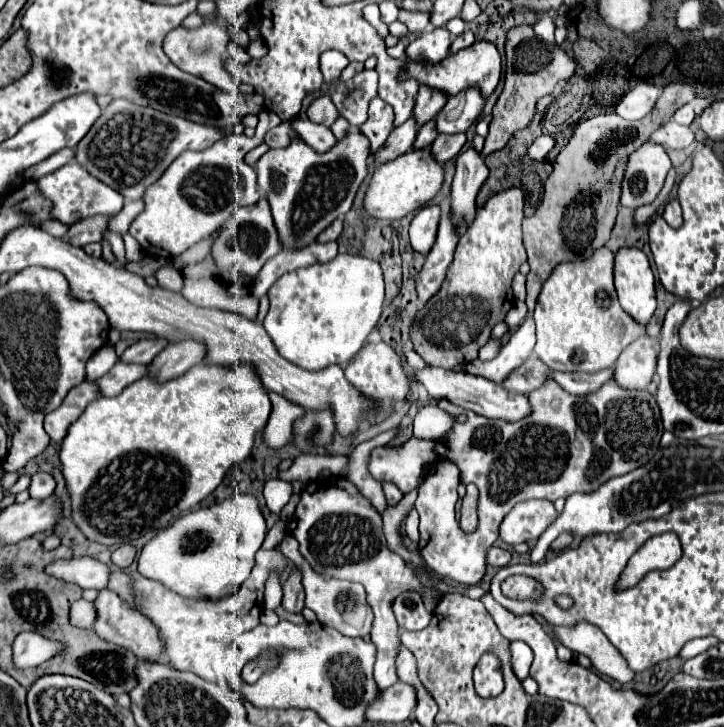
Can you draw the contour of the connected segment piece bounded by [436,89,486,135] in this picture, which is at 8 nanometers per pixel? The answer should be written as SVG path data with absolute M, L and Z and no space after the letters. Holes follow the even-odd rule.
M478 89L460 91L452 99L448 99L444 109L438 113L438 117L436 117L438 133L448 133L448 135L464 133L480 117L484 103L486 103L486 99L480 95ZM452 109L460 109L460 115L458 115L458 119L446 121L446 113Z

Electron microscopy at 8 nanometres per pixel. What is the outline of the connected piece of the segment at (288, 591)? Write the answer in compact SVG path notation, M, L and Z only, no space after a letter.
M300 573L290 575L284 585L284 597L282 597L282 609L288 613L302 613L304 609L304 587L302 587L302 577Z

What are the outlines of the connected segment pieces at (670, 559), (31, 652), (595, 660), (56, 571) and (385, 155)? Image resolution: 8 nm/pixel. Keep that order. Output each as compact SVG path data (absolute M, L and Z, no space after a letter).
M662 533L648 539L628 561L624 573L620 575L618 587L634 587L648 571L668 569L682 557L680 539L674 533Z
M24 631L12 643L14 665L18 669L38 667L38 665L46 663L48 659L64 653L64 649L66 647L60 641L52 641L36 631Z
M580 623L572 629L566 627L554 627L558 639L572 651L584 653L590 657L592 667L596 671L620 681L620 683L630 683L634 679L635 673L630 671L622 655L612 647L612 643L604 637L604 633L588 623Z
M94 557L56 561L46 566L44 571L48 575L56 575L58 579L78 583L82 589L104 589L112 575L112 569Z
M408 119L406 123L402 123L400 127L392 129L392 133L388 135L386 143L380 147L380 151L376 151L372 157L376 161L376 165L382 165L386 161L392 161L400 155L404 155L406 151L412 149L412 143L416 139L416 121Z

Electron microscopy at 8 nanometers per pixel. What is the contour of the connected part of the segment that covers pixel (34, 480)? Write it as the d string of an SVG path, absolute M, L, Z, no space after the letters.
M34 473L30 477L30 497L32 499L48 499L52 493L54 493L54 487L56 487L56 481L52 475L48 473Z

